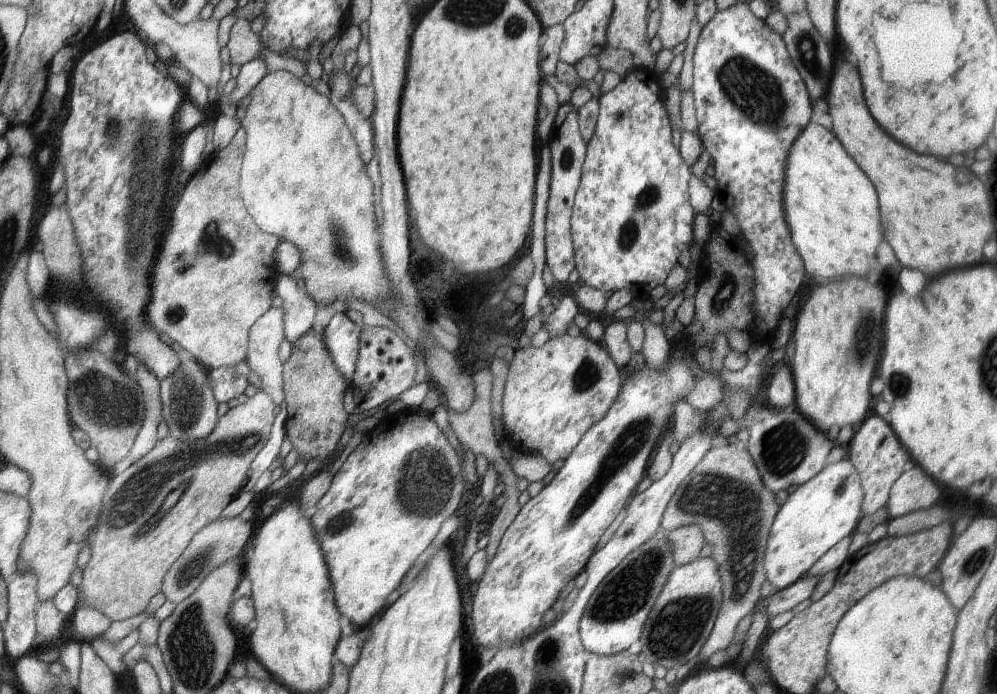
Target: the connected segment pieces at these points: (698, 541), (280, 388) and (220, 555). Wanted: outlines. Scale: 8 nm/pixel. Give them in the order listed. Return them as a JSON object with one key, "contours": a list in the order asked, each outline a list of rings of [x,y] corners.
{"contours":[[[[696,524],[674,528],[668,532],[667,538],[673,548],[676,566],[696,560],[705,544],[702,529]]],[[[282,306],[274,307],[257,320],[249,332],[249,352],[245,358],[248,366],[260,376],[261,389],[270,394],[278,406],[285,401],[285,367],[280,356],[285,314],[286,310]]],[[[238,515],[212,520],[212,523],[197,532],[189,546],[185,548],[185,552],[178,556],[177,562],[165,575],[161,588],[164,596],[168,601],[172,601],[176,605],[181,603],[182,600],[192,595],[205,582],[206,576],[214,568],[218,568],[226,560],[236,558],[242,552],[242,548],[248,544],[250,536],[252,536],[252,523],[244,522]]]]}

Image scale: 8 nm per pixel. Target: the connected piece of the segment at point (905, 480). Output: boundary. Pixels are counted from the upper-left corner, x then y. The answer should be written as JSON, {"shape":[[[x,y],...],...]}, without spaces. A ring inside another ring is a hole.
{"shape":[[[916,464],[894,481],[885,507],[889,519],[893,519],[908,514],[912,510],[932,507],[932,504],[938,500],[938,496],[940,496],[940,490],[936,486],[936,480]]]}

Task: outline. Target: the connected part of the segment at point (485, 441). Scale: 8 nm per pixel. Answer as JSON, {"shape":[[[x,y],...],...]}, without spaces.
{"shape":[[[482,368],[482,370],[478,371],[475,375],[472,376],[474,380],[474,388],[475,388],[475,397],[472,401],[472,406],[464,412],[464,414],[458,414],[453,410],[447,409],[448,412],[448,422],[450,423],[450,428],[452,428],[452,432],[456,434],[456,438],[460,441],[461,446],[465,450],[470,450],[470,452],[474,452],[475,455],[482,455],[488,458],[489,464],[494,464],[494,470],[498,472],[498,476],[502,478],[502,482],[505,484],[505,491],[503,494],[507,498],[507,502],[502,506],[500,512],[494,521],[492,522],[492,526],[488,531],[488,546],[485,550],[488,552],[488,563],[491,558],[494,556],[494,552],[497,550],[500,539],[512,521],[518,516],[518,513],[521,511],[522,506],[518,503],[518,496],[520,496],[521,492],[518,490],[516,483],[518,482],[518,476],[514,472],[512,465],[509,464],[508,460],[504,459],[504,454],[502,454],[502,450],[500,449],[499,442],[496,440],[494,436],[495,430],[493,429],[492,424],[492,404],[490,402],[490,396],[492,392],[492,372],[490,368]]]}

